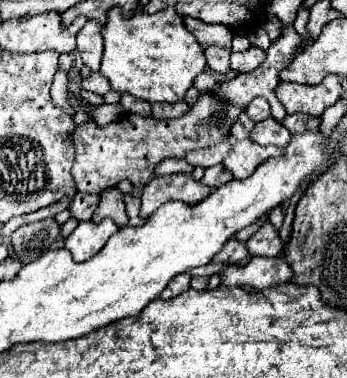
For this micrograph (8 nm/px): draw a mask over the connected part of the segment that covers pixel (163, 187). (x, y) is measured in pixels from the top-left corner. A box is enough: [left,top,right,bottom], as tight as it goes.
[141,174,211,218]

